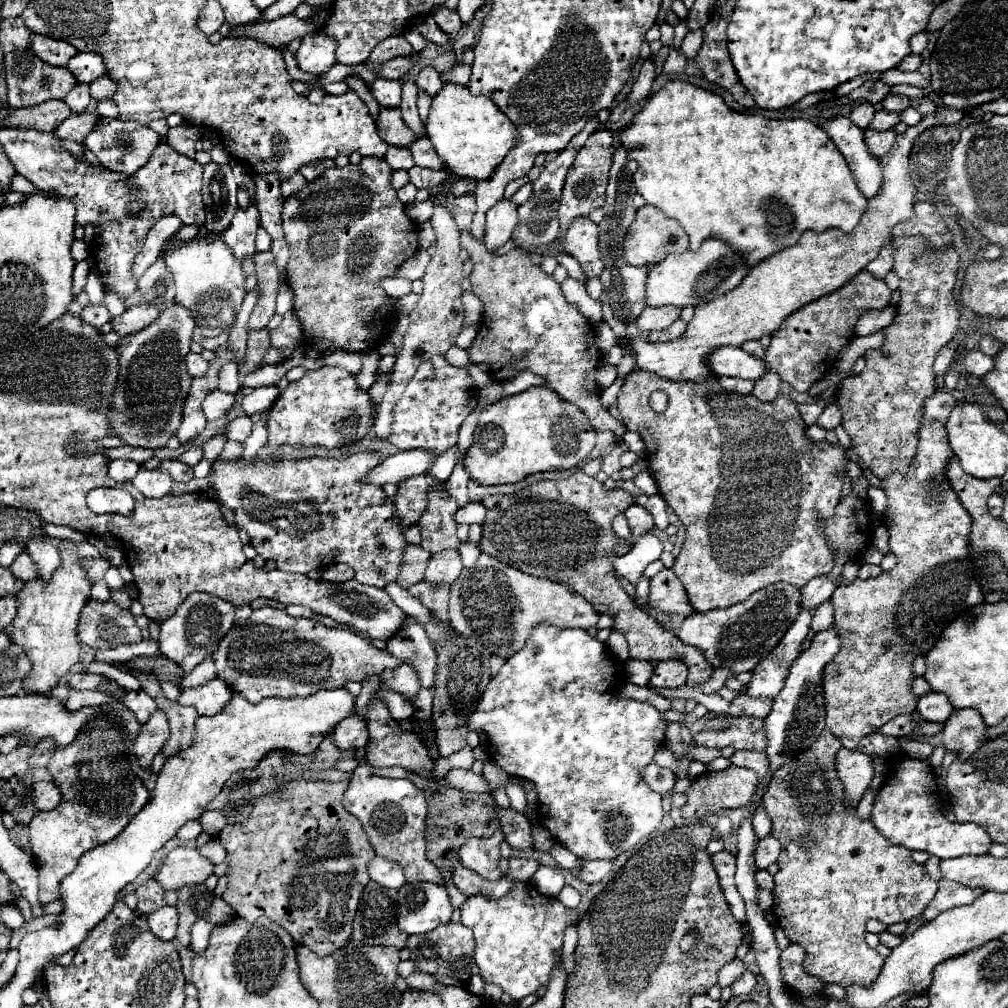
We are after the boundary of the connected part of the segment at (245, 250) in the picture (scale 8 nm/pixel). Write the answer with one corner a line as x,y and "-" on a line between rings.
248,206
246,210
242,208
236,210
230,228
224,232
224,242
228,244
238,262
256,254
254,236
258,226
260,226
260,214
256,206

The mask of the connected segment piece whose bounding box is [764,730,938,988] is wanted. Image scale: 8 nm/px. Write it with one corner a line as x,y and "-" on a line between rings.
824,730
816,744
812,744
812,748
808,748
808,752
800,754
796,760
792,760
790,764
786,764
784,768
780,768
770,784
768,784
768,790
764,794
764,808
766,812
770,814
772,818
772,836
780,840
782,844
782,852
780,852
780,858
778,858
778,866
780,866
780,872
774,876
774,906
772,906
772,912
778,920
778,926
784,930
786,938
790,942
796,942
796,944
802,944
806,948
806,960
804,960
804,968
808,974
812,976
818,976
822,978
824,982
828,984
838,984
842,988
848,988
848,984
870,984
872,980
876,980
876,976
880,974
880,968
884,966
884,958
876,952
876,948
870,948
866,942
864,942
864,924
868,918
880,918
882,922
902,922
902,920
910,920
910,918
916,918
922,914
922,910
930,904
930,900
934,898
936,890
938,890
938,882
934,882
926,872
924,872
924,866
916,864
912,858
910,858
910,850
908,848
902,848
902,846
896,846
892,842
888,842
880,832
878,828
870,822
870,820
860,820
856,816
856,810
850,810
844,808
844,790
838,786
830,790
830,782
840,782
838,776
836,776
836,770
834,770
834,756
836,752
842,748
840,740
830,732
830,730

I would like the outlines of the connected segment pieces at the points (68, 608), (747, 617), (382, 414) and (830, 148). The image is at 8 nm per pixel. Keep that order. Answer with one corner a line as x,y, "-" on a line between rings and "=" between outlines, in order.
62,540
60,556
62,566
54,572
48,584
36,578
32,582
26,582
20,594
16,594
18,614
12,622
14,626
12,642
22,646
26,650
26,656
34,664
32,672
24,680
24,688
32,690
34,694
50,694
52,688
58,684
58,680
68,670
72,670
74,664
80,662
82,644
76,636
76,626
80,612
90,598
92,580
86,576
80,558
76,556
76,548
70,540
=
776,582
768,588
762,588
762,590
754,592
748,600
744,600
740,604
734,604
734,606
728,606
728,608
708,610
704,614
690,614
680,624
680,628
676,630
676,636
684,644
690,644
690,646
698,648
712,668
728,668
734,674
740,674
740,672
748,672
748,670
756,668
756,664
782,640
784,632
792,626
798,612
800,612
800,590
792,584
=
434,206
432,226
436,232
436,254
430,258
426,274
422,276
424,290
420,294
418,304
410,312
410,328
404,334
402,350
396,356
392,380
390,380
384,400
378,408
378,418
374,422
374,434
380,440
388,440
390,426
392,426
392,408
400,400
400,396
402,396
404,388
408,386
408,382
412,380
416,368
430,356
446,354
456,344
456,336
464,324
464,304
462,304
464,274
462,274
462,258
460,258
460,230
444,206
=
680,80
666,82
664,88
648,100
648,104
642,108
642,112
638,112
634,116
632,124
620,134
620,140
622,140
622,146
628,150
630,158
640,164
636,174
634,174
638,194
644,196
646,204
658,206
666,216
676,218
682,224
682,228
686,230
686,234
690,238
690,250
696,250
708,238
718,238
718,240
724,240
732,250
742,254
746,266
756,266
760,260
764,260
764,258
768,258
768,256
772,256
772,254
776,254
788,246
794,246
798,242
798,238
802,236
802,232
806,232
806,230
814,230
814,232
822,232
828,228
840,228
844,232
854,230
854,226
858,224
860,216
864,214
864,208
868,202
862,196
862,192
858,190
858,186
856,186
856,182
854,182
854,178
852,178
852,174
844,162
844,156
838,152
834,142
826,136
824,128
816,126
810,120
770,120
770,118
764,118
758,114
732,112
720,96
716,96
708,90
696,88
692,84
680,82

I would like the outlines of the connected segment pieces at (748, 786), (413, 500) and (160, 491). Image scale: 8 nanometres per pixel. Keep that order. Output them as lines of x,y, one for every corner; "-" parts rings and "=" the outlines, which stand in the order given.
728,766
726,770
720,770
720,772
706,772
704,776
698,776
692,782
692,786
686,790
688,802
682,808
682,816
694,816
694,818
702,820
704,816
714,814
714,812
724,810
724,808
748,806
752,802
752,796
756,794
756,788
758,788
756,772
752,772
748,768
=
426,474
400,482
396,496
396,512
400,512
400,520
404,520
404,530
414,524
428,508
428,488
440,488
440,492
446,492
446,484
436,484
434,478
=
140,468
140,472
132,480
132,486
146,498
160,498
160,496
166,496
170,492
172,480
168,474
164,474
160,470

